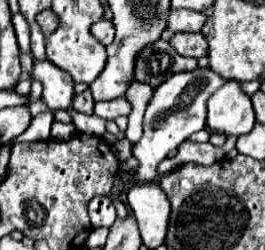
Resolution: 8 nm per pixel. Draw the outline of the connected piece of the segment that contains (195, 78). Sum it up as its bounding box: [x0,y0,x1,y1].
[129,68,227,182]

